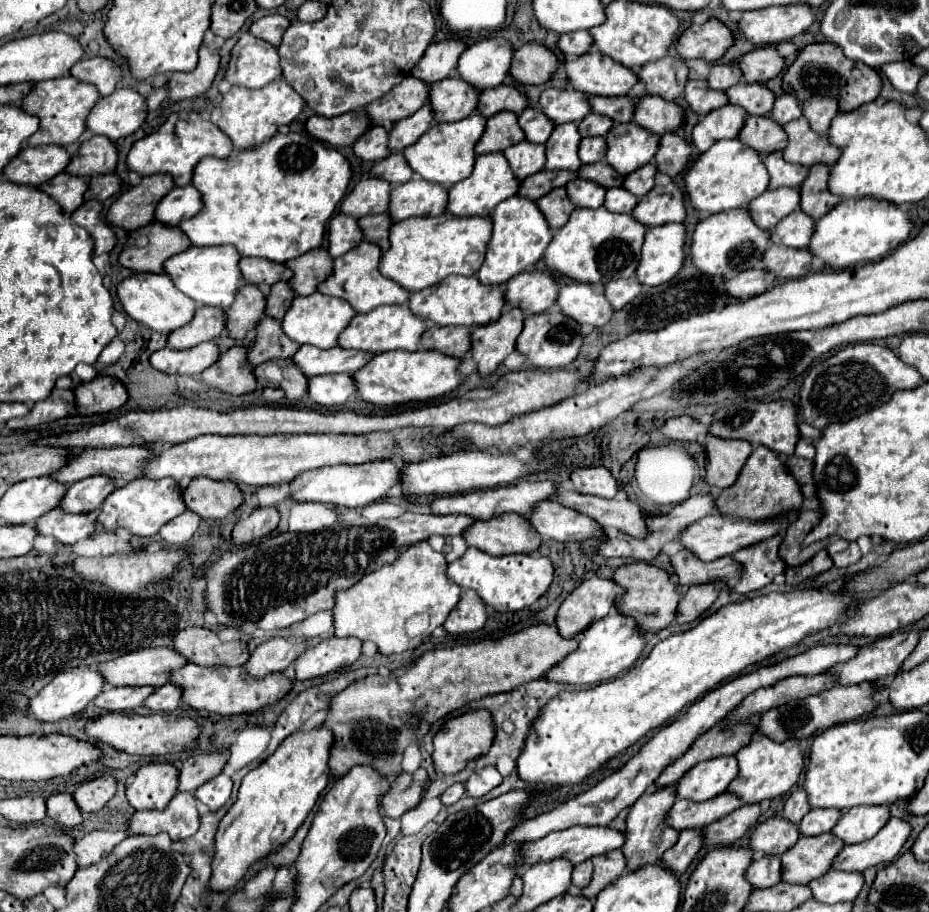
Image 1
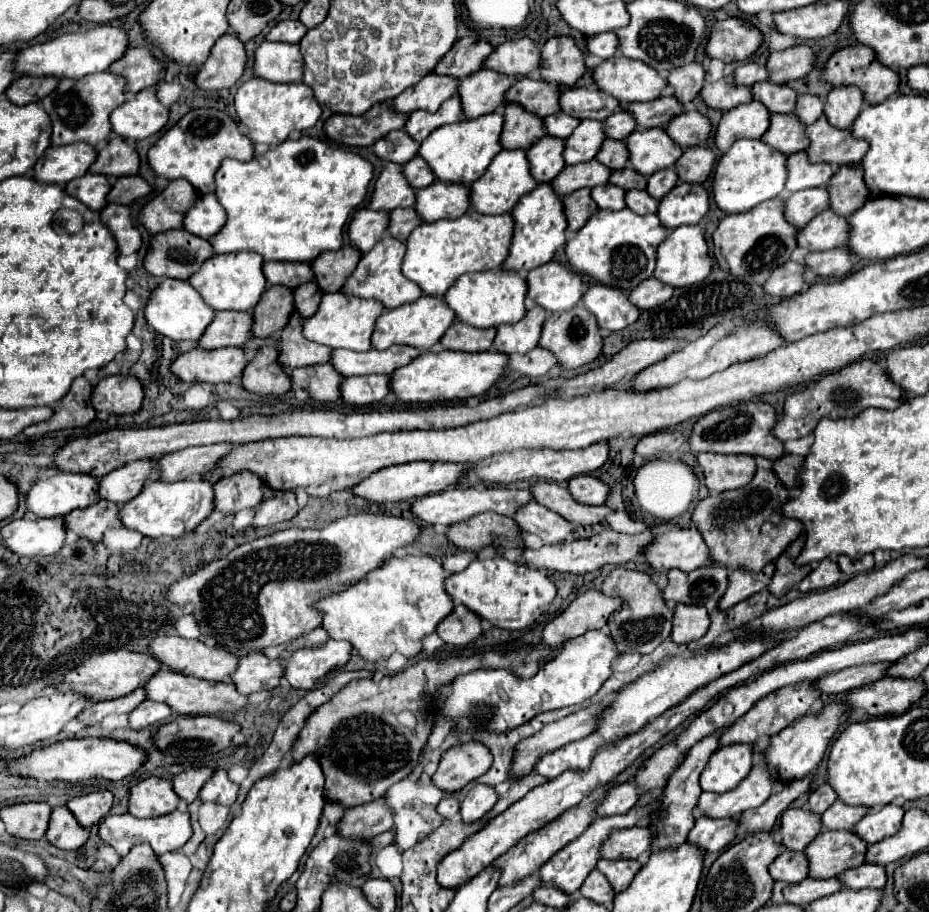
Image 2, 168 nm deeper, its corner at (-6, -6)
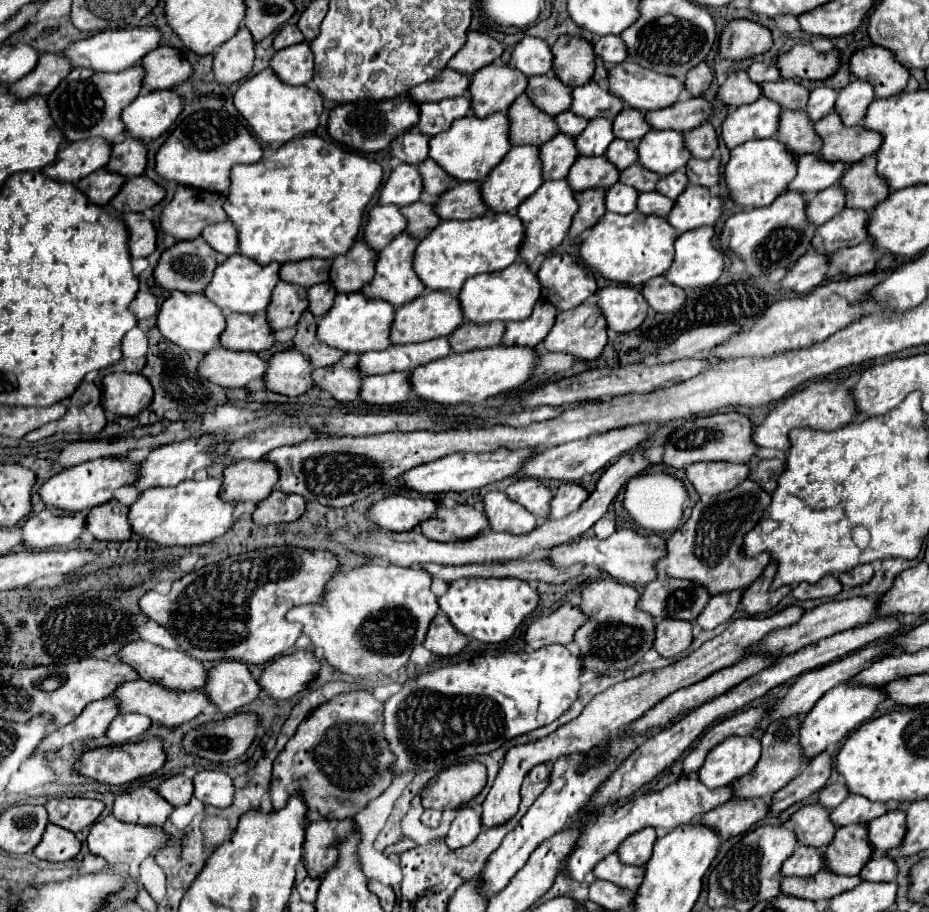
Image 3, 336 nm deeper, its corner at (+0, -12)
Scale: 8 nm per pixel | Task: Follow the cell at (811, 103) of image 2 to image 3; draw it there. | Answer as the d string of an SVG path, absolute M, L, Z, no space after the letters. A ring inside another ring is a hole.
M820 86L820 88L812 90L810 100L808 100L808 108L806 108L806 112L812 118L812 122L818 122L828 112L832 112L836 96L838 96L838 92L834 88L828 88L828 86Z

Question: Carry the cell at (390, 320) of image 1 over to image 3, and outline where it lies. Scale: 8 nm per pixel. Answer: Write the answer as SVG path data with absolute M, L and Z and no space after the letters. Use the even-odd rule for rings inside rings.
M436 290L436 292L422 294L416 300L396 308L396 318L394 318L394 324L392 324L392 336L390 338L392 338L394 344L426 342L426 340L432 340L432 338L452 334L452 330L456 330L456 326L460 326L462 320L464 320L464 316L462 316L462 310L460 310L458 296Z

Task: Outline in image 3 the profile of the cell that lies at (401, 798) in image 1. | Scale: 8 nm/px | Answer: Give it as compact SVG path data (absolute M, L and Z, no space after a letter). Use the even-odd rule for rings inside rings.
M320 820L306 828L304 840L304 866L312 878L324 878L324 874L338 860L338 842L344 834L350 834L354 820Z

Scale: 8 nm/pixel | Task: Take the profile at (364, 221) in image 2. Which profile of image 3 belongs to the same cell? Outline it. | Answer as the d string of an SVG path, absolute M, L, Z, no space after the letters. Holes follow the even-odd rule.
M374 206L368 214L368 222L364 226L364 242L374 248L382 250L392 238L406 230L406 218L400 214L398 206Z

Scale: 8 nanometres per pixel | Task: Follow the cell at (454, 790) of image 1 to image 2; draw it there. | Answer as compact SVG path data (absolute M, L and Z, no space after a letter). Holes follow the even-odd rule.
M444 798L444 800L440 800L440 804L438 804L438 814L442 816L442 818L454 818L456 814L458 814L458 808L460 808L460 802L456 800L456 798Z

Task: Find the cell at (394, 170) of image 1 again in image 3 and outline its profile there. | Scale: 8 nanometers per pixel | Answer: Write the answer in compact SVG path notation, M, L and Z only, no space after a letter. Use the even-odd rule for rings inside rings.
M426 158L418 166L418 170L424 178L424 190L430 192L432 196L444 194L454 182L454 178L448 178L448 174L444 174L444 170L440 170L440 166L436 166L436 162L432 162L432 158Z

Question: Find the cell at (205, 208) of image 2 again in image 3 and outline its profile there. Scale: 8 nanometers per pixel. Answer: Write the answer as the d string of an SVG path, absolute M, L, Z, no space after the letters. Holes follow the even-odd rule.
M230 220L206 226L202 236L214 250L222 252L224 256L232 256L238 252L238 230Z

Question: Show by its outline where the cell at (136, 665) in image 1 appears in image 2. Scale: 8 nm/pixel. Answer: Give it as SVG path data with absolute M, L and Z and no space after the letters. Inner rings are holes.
M114 650L114 652L104 652L98 656L92 656L84 660L78 668L72 668L70 672L64 674L64 682L70 682L76 692L82 692L90 696L90 702L100 702L100 700L112 700L112 698L122 698L128 696L130 692L142 688L154 672L158 672L162 666L160 660L156 660L152 654L136 654L130 650Z

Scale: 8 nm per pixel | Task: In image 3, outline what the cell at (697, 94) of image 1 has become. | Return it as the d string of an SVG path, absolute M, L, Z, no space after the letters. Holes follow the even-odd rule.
M738 70L738 74L730 74L728 80L724 82L724 86L720 88L718 96L732 108L738 108L742 104L752 104L762 96L760 84L752 82L748 78L746 70Z

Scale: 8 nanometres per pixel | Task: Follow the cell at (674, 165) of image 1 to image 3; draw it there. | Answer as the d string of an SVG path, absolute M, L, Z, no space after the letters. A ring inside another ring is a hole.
M692 158L686 166L686 174L692 184L700 184L706 188L712 188L714 184L720 182L720 158L710 158L710 160L700 160Z

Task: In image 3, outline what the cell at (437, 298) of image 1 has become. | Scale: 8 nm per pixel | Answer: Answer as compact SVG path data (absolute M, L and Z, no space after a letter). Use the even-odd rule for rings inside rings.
M516 260L506 270L478 274L476 278L468 278L466 284L462 286L462 292L458 298L462 304L464 318L470 322L484 324L484 322L492 322L492 320L502 320L502 322L524 320L532 314L532 308L534 308L536 300L540 298L540 282L526 262Z

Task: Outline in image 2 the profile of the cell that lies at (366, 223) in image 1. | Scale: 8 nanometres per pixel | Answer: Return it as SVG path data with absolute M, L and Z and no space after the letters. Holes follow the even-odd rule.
M394 208L390 212L390 222L388 222L388 228L386 232L400 240L400 242L406 242L406 238L410 236L410 232L420 226L422 220L418 218L418 214L414 212L414 208Z

